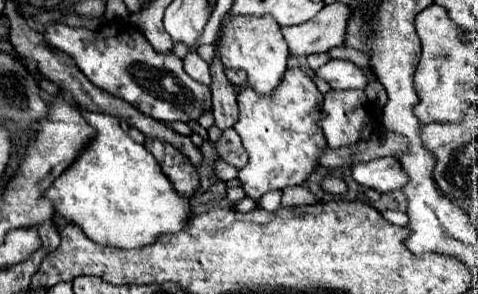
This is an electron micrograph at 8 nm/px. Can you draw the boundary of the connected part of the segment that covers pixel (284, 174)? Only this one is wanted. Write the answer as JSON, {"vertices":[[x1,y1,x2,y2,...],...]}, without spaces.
{"vertices":[[287,69,275,91,269,95,257,95,253,89,245,89,237,97,239,121,234,129,239,131,243,147,249,153,249,163,239,171,239,179,247,197,251,197,259,209,259,199,267,191,283,191,285,187,301,185,315,169,319,151,327,145,317,121,321,119,323,95,315,87,313,79,301,69]]}

